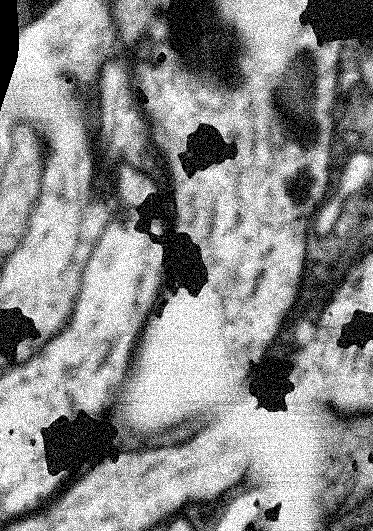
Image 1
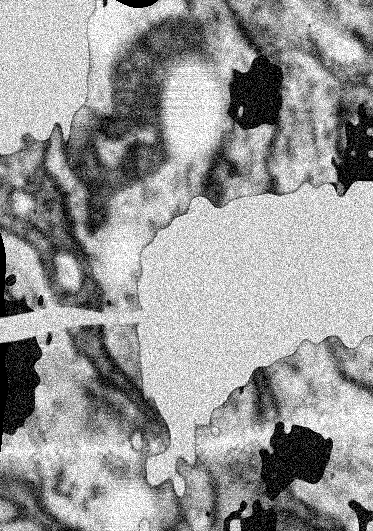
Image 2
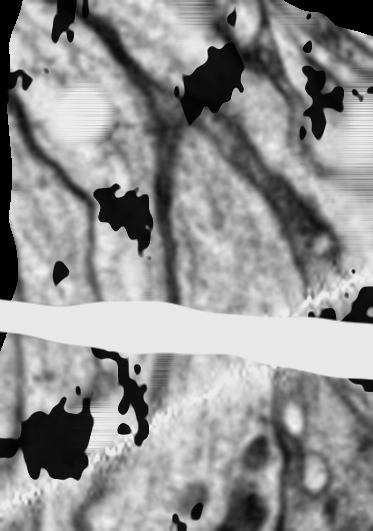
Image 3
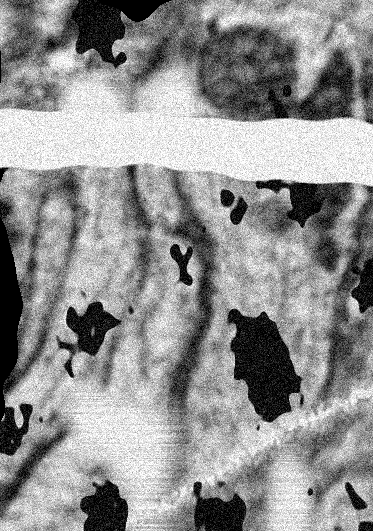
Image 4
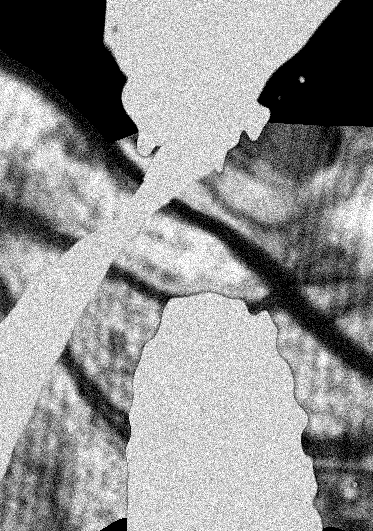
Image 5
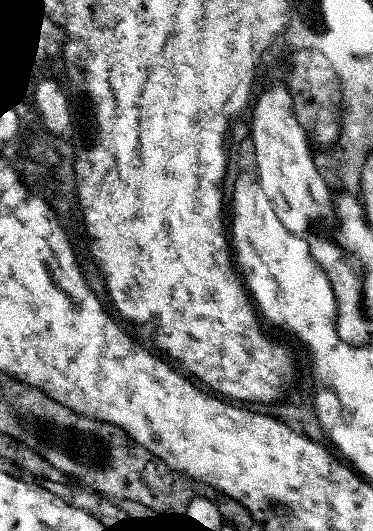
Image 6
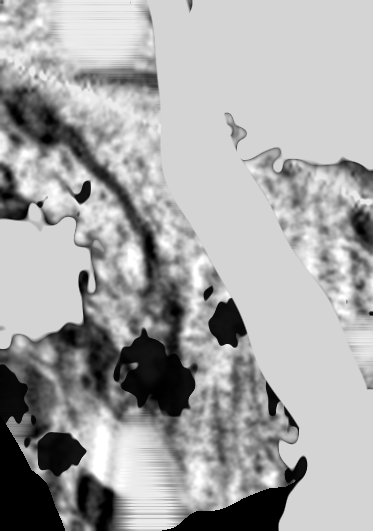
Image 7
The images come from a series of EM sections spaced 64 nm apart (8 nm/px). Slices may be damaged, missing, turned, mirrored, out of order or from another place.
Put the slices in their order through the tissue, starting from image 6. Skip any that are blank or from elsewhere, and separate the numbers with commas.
6, 7, 5, 1, 3, 4, 2

